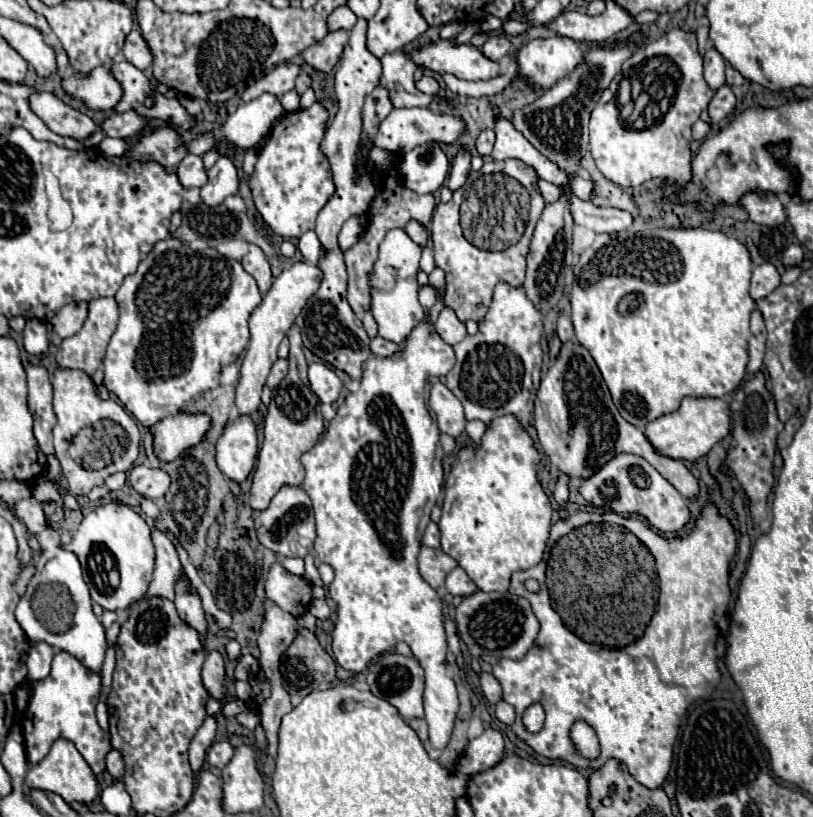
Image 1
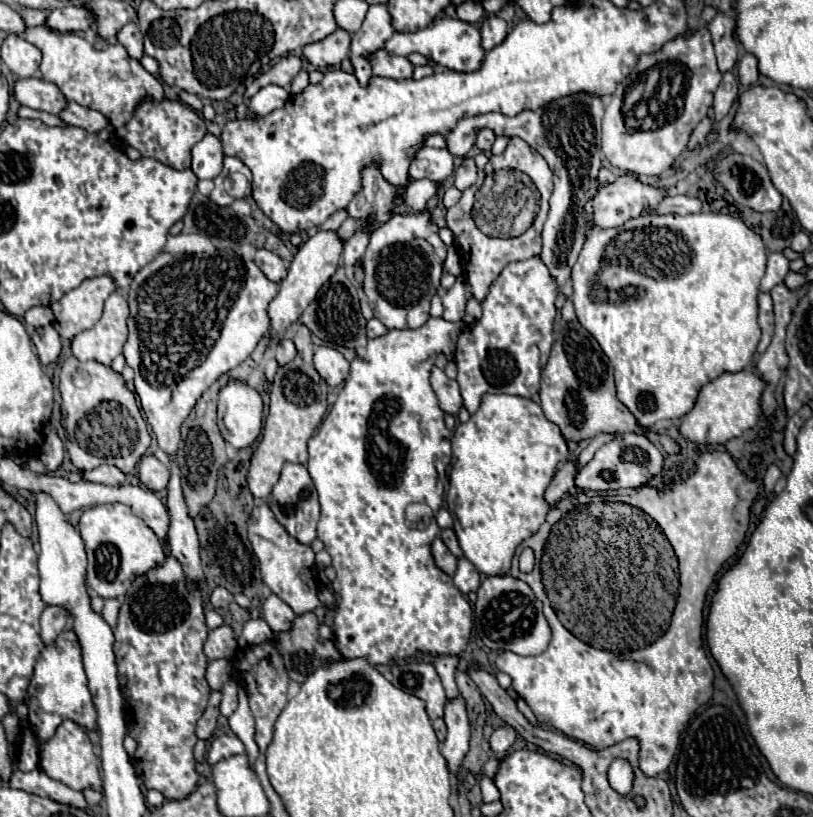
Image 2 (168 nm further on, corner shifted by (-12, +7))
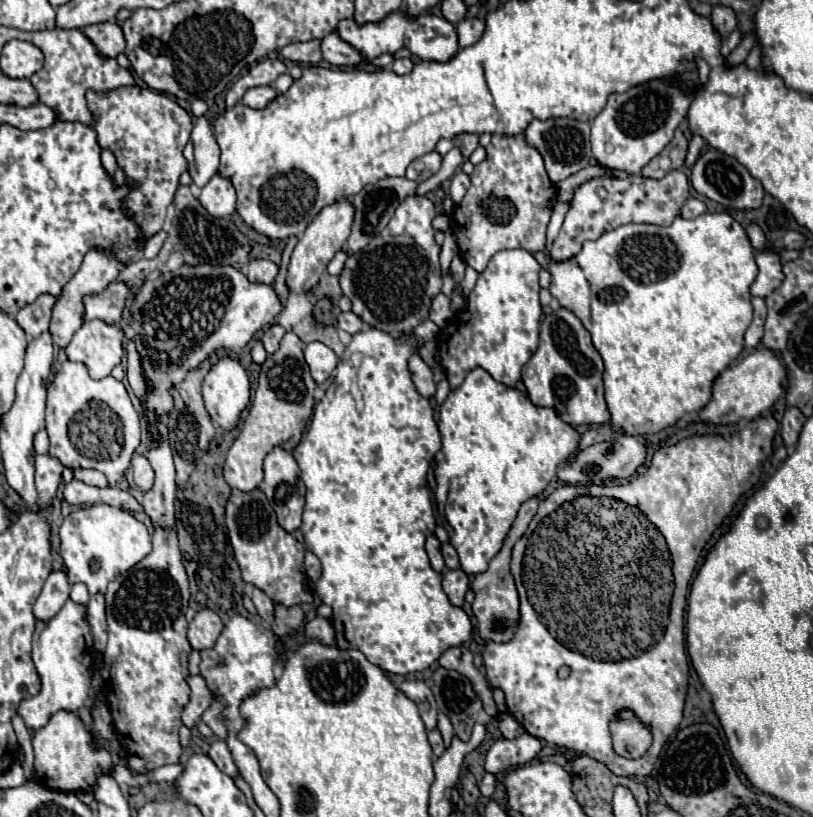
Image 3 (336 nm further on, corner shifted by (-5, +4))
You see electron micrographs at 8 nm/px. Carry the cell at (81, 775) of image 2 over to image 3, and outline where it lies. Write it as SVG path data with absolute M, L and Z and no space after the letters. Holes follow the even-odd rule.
M56 711L50 721L32 737L34 747L34 779L56 791L94 791L96 779L114 769L110 751L98 747L92 731L72 711Z

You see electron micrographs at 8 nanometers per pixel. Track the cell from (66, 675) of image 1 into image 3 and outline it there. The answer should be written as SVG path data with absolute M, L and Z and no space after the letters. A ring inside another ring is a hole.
M68 599L52 619L36 621L32 637L32 661L40 675L42 689L32 699L24 699L20 703L18 715L24 719L28 729L42 729L54 711L78 711L88 699L94 655L90 625L86 621L86 605Z

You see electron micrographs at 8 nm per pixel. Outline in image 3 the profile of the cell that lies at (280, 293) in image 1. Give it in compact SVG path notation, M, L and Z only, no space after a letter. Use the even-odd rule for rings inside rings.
M350 199L334 201L332 205L324 207L314 217L314 221L306 227L304 235L296 243L292 259L290 259L290 265L288 265L288 279L286 279L286 283L288 283L290 291L304 295L306 291L310 291L318 283L320 275L326 271L326 265L332 261L334 253L338 253L344 247L344 243L346 243L346 239L350 235L352 219L354 219L354 205L350 203Z

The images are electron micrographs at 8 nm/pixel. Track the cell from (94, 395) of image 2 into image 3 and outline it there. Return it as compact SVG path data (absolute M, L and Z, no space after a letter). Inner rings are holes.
M64 361L48 385L46 431L50 437L48 453L52 457L70 469L98 469L108 475L110 485L116 485L116 481L124 475L142 437L140 417L132 407L124 385L114 377L94 381L90 379L84 363L72 361Z

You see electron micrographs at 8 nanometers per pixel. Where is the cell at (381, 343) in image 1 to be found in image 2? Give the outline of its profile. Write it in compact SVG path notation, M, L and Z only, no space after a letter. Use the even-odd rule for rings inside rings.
M371 318L369 322L367 322L367 336L369 338L381 338L381 336L385 336L389 330L377 320L377 318Z

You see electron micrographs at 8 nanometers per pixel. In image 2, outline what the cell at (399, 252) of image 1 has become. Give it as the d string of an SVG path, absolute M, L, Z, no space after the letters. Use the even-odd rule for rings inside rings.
M423 212L419 216L393 216L383 226L379 226L369 240L367 252L363 254L363 266L365 266L365 294L369 298L369 304L375 312L375 318L381 320L389 330L413 330L421 328L429 320L429 302L431 296L439 290L439 280L443 274L443 262L445 262L445 244L437 236L437 224L431 222L429 212Z

